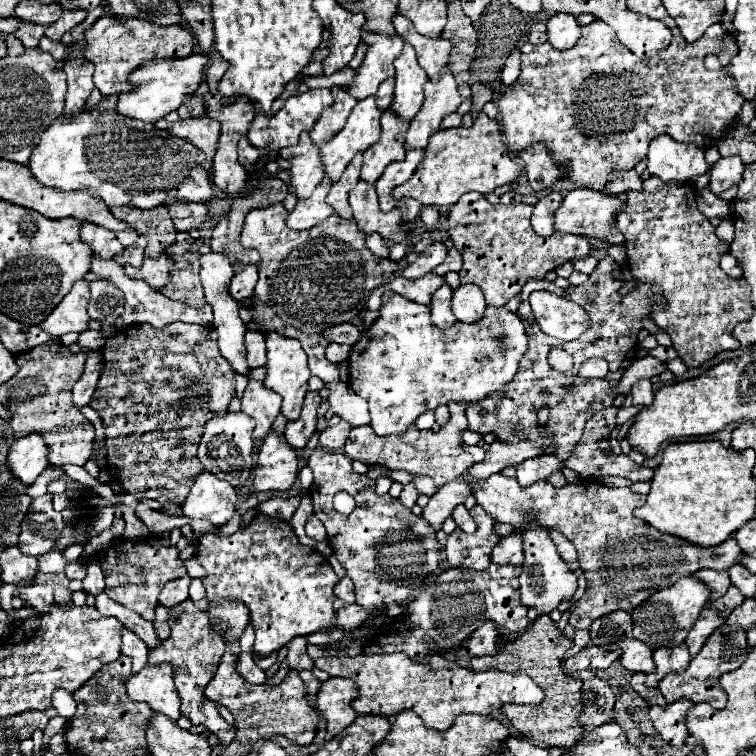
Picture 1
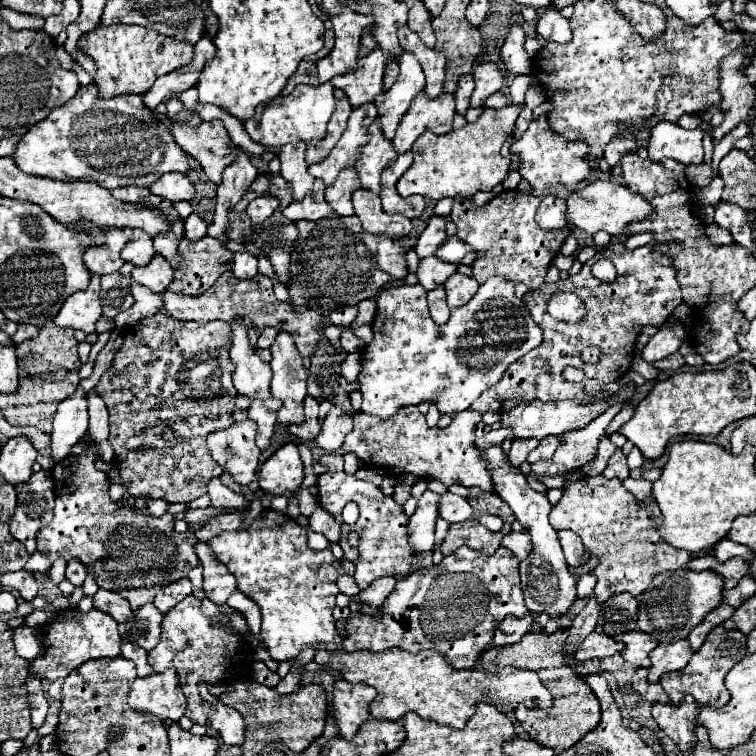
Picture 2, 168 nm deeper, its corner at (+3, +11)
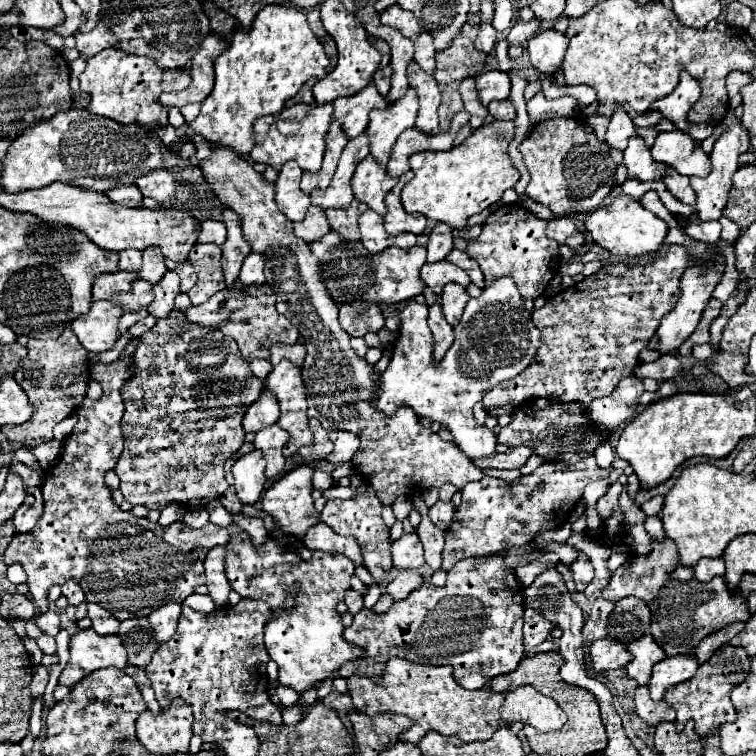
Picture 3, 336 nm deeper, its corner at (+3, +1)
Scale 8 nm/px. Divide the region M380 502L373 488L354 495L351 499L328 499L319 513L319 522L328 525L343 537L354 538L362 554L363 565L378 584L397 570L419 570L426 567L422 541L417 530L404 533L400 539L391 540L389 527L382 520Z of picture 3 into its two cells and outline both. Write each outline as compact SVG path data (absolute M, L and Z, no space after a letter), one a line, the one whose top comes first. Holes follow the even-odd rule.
M371 488L364 493L354 495L351 499L328 499L324 509L319 513L319 522L328 525L343 537L354 538L358 542L363 565L378 584L381 584L388 575L393 575L397 571L391 554L392 540L389 535L389 527L385 525L381 516L382 505L383 503Z
M417 530L392 540L391 554L397 570L419 570L426 567L422 541Z

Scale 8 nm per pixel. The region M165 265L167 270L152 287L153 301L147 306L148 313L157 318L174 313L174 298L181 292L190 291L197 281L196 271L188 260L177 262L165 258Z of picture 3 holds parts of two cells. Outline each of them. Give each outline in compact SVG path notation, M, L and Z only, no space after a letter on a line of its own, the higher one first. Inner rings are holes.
M165 258L165 265L167 270L174 270L179 276L179 290L182 293L187 293L192 289L197 281L197 274L194 267L188 260L177 262Z
M166 270L160 281L152 287L153 301L147 306L148 313L157 318L170 316L174 313L174 298L179 293L179 276L174 270Z

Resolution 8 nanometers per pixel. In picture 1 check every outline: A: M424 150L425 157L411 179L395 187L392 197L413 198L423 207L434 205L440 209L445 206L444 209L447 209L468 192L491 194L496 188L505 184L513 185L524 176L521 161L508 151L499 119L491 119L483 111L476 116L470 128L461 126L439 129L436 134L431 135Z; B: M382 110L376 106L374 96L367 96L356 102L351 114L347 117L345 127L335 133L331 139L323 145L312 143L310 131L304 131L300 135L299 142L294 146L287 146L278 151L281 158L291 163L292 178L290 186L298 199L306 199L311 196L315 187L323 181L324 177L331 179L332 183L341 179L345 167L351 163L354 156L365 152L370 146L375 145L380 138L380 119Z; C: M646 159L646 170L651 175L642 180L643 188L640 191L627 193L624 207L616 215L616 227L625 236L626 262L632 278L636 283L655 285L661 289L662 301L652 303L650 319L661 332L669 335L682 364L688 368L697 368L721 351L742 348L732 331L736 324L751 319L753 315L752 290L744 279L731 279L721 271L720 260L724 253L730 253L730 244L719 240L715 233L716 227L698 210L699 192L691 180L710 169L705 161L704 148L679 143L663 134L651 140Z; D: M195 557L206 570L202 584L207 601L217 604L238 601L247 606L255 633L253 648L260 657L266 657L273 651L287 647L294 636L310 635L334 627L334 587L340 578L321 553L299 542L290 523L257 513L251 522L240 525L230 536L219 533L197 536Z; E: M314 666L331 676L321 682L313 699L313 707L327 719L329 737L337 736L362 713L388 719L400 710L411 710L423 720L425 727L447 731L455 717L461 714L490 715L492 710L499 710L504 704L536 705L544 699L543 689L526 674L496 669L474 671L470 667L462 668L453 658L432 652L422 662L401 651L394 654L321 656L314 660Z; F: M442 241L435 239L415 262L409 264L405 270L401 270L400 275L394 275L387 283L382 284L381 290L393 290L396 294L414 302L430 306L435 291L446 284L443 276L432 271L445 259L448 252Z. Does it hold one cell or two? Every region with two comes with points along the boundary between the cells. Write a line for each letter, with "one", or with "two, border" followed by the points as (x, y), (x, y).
A: one
B: two, border (320, 145), (318, 150), (322, 158), (323, 173), (325, 175)
C: two, border (651, 175), (657, 175), (664, 181), (672, 179), (679, 181), (688, 179), (690, 181)
D: one
E: two, border (331, 677), (346, 676), (354, 682), (357, 694), (349, 704), (357, 715)
F: two, border (432, 271), (428, 271), (415, 278), (400, 275)

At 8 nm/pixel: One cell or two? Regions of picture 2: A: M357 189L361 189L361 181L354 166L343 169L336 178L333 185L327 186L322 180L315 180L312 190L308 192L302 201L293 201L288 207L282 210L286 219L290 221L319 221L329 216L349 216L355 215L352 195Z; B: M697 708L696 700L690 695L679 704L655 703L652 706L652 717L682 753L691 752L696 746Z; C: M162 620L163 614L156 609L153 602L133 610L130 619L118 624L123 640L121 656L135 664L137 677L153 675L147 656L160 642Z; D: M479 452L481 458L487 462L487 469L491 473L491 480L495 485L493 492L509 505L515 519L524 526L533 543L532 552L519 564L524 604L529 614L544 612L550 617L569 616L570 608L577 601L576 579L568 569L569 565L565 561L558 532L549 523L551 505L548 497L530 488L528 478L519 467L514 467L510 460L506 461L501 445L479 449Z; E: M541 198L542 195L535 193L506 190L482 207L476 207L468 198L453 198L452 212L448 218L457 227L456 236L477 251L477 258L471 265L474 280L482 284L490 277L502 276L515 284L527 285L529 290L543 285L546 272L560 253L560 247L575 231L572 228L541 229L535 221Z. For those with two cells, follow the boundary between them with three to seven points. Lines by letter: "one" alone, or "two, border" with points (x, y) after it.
A: two, border (327, 186), (324, 190), (324, 198), (334, 214)
B: one
C: two, border (123, 641), (130, 640), (147, 652)
D: one
E: one

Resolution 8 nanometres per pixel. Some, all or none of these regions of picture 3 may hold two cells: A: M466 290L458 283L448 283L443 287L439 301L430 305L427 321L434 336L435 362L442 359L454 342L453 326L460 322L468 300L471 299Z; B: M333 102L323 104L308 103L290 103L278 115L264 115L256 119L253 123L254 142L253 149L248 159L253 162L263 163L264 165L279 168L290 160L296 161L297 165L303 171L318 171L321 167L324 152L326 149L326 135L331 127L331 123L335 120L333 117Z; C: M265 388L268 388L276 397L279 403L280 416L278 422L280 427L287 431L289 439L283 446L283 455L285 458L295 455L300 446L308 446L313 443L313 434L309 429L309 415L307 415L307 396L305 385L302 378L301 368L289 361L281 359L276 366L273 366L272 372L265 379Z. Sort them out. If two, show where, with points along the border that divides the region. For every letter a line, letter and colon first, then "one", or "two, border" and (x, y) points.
A: two, border (439, 299), (441, 311), (452, 326)
B: one
C: one

